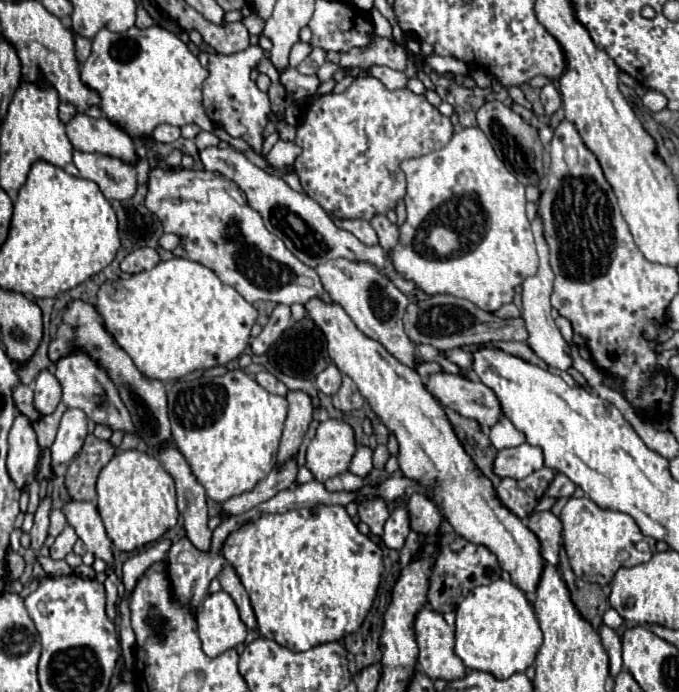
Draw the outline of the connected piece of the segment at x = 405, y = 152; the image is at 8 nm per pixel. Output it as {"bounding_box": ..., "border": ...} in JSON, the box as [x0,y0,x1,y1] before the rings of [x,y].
{"bounding_box":[294,77,454,221],"border":[[[358,77],[346,91],[320,95],[304,105],[294,139],[302,153],[294,161],[294,169],[306,195],[316,199],[326,213],[338,219],[370,221],[374,215],[386,215],[390,209],[396,209],[396,203],[404,199],[406,177],[400,163],[444,147],[452,135],[454,127],[450,117],[444,117],[436,107],[432,107],[424,95],[416,95],[410,89],[390,91],[376,77]]]}

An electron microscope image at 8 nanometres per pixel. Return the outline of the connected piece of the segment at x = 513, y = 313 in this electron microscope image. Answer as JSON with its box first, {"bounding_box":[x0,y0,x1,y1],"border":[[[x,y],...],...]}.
{"bounding_box":[492,303,520,319],"border":[[[506,303],[500,309],[496,309],[492,315],[500,317],[500,319],[512,319],[512,317],[520,317],[520,309],[514,303]]]}

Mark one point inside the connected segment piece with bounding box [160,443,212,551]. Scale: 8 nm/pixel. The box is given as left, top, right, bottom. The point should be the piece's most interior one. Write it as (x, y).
(191, 496)

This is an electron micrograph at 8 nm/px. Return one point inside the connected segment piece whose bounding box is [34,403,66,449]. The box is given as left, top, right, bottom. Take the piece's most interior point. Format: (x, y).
(45, 427)

